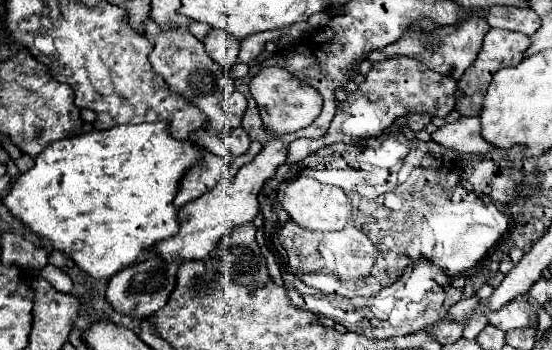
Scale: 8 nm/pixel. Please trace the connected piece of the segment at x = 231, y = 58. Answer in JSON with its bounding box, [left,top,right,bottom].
[205,28,241,70]

